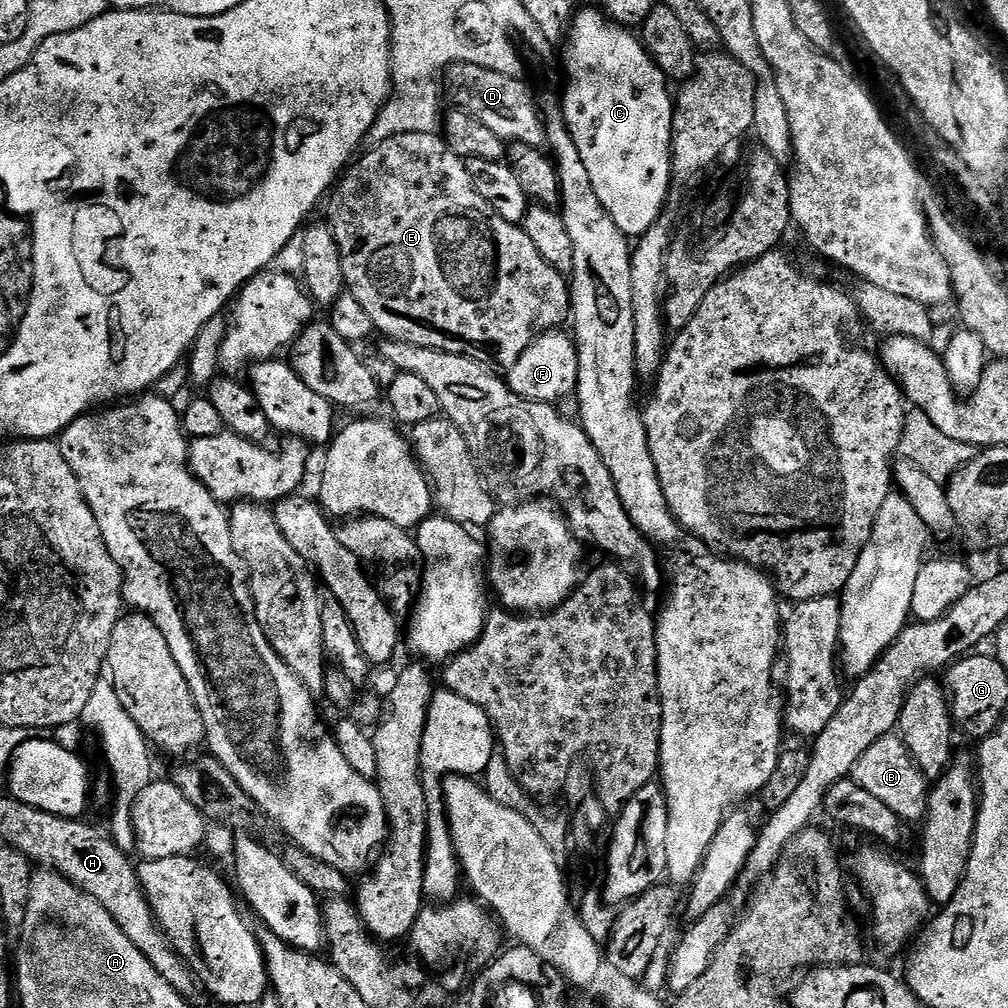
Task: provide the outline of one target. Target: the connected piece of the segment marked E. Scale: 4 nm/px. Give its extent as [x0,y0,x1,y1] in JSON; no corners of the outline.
[326,132,572,370]

